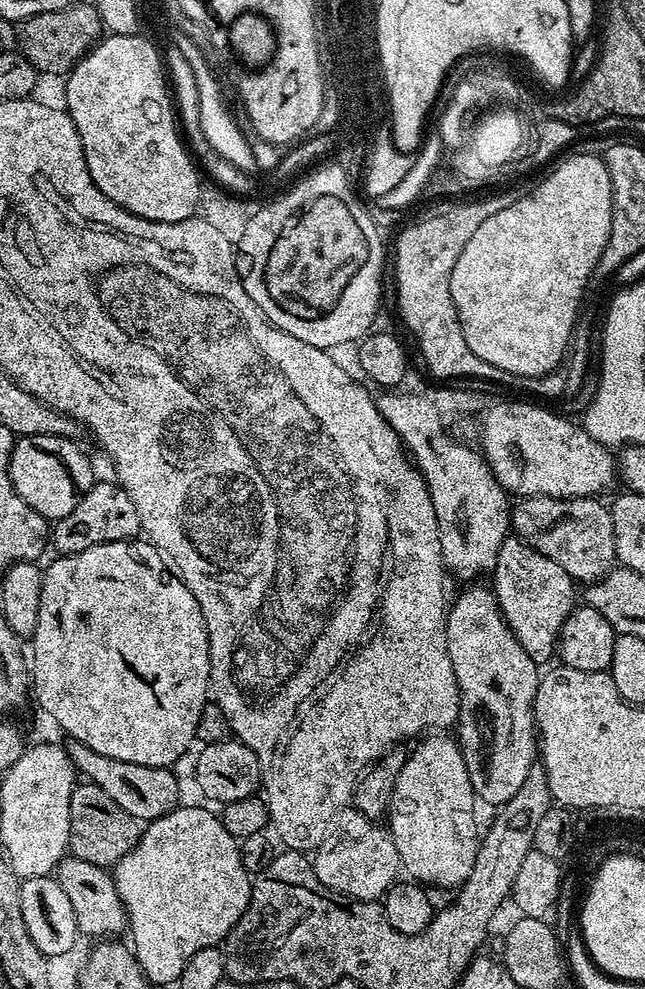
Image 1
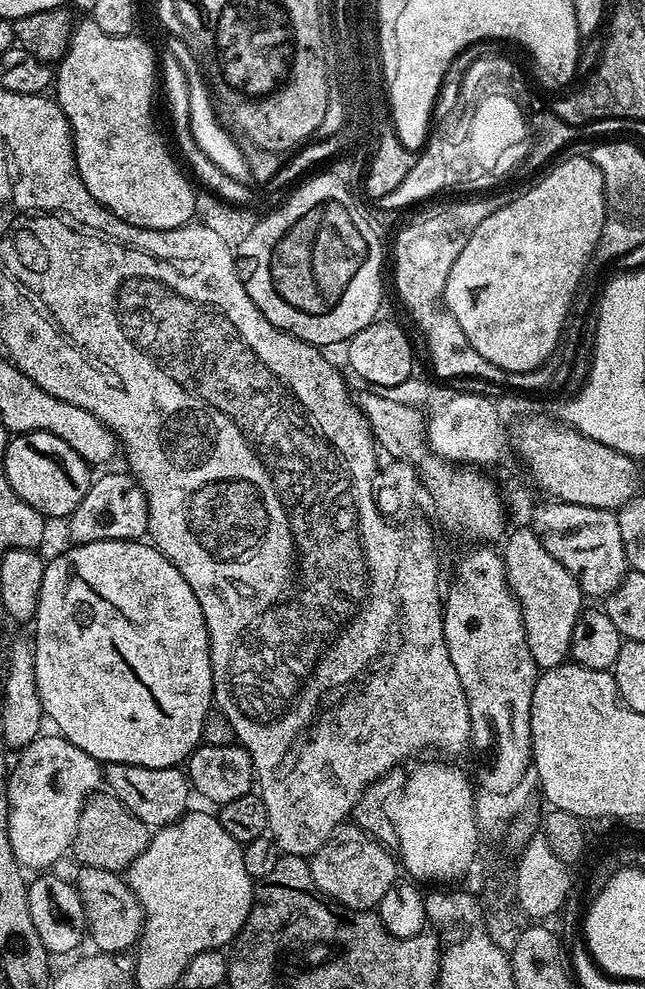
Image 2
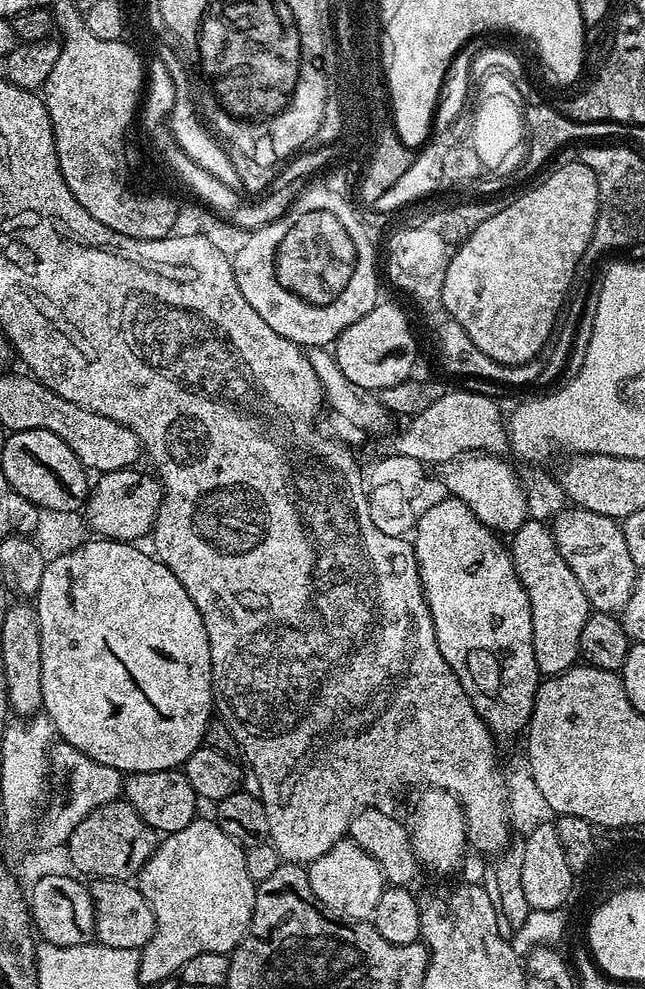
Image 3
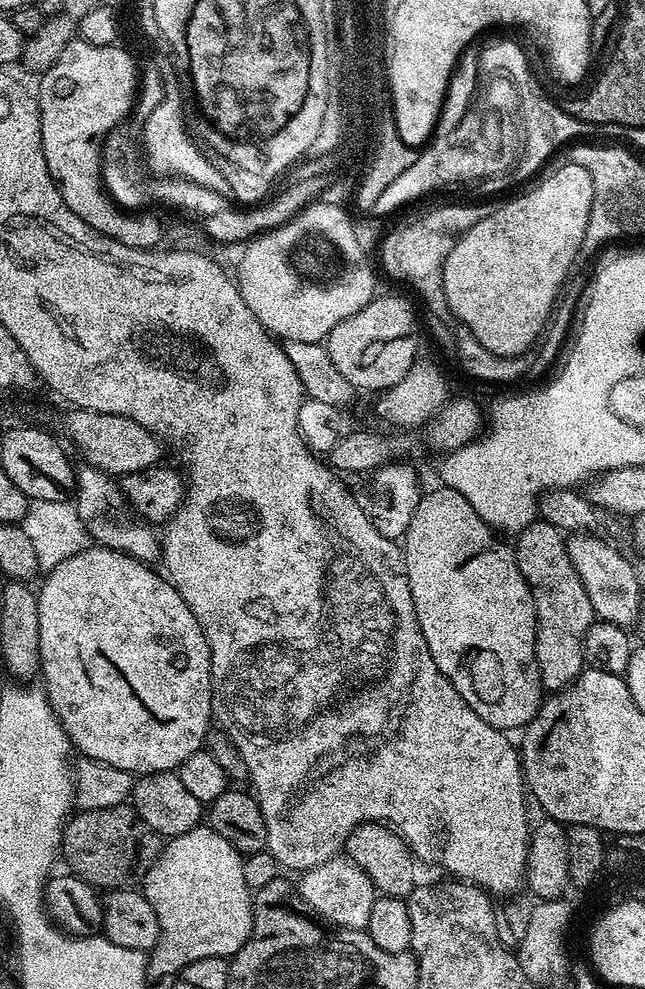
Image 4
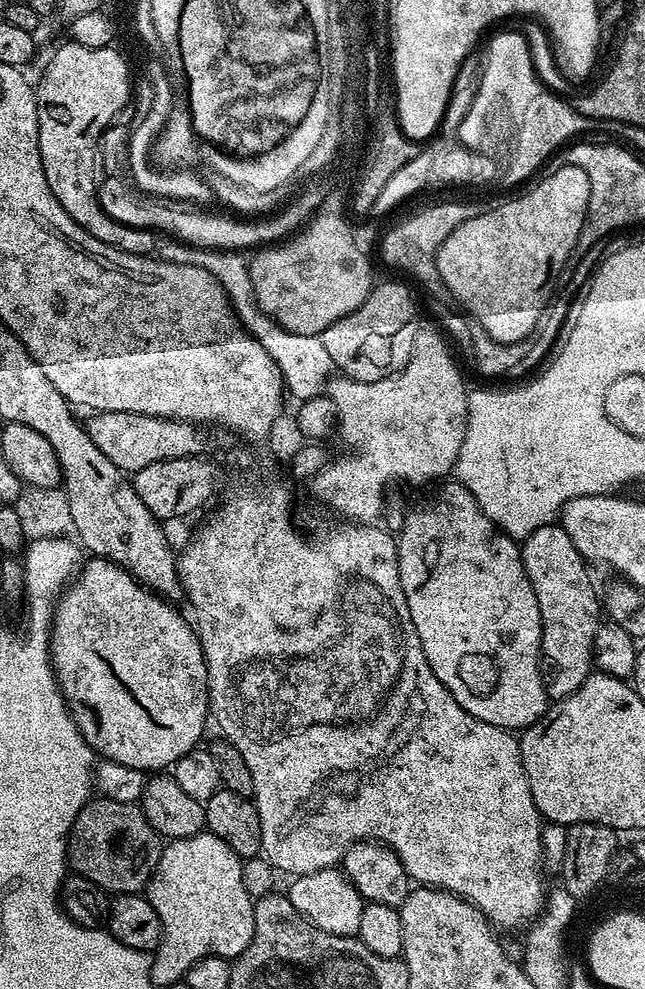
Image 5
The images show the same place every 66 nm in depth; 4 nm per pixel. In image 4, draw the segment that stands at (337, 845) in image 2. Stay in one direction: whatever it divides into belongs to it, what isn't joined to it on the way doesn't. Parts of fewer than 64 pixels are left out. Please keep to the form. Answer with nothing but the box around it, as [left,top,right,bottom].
[299,855,378,929]

